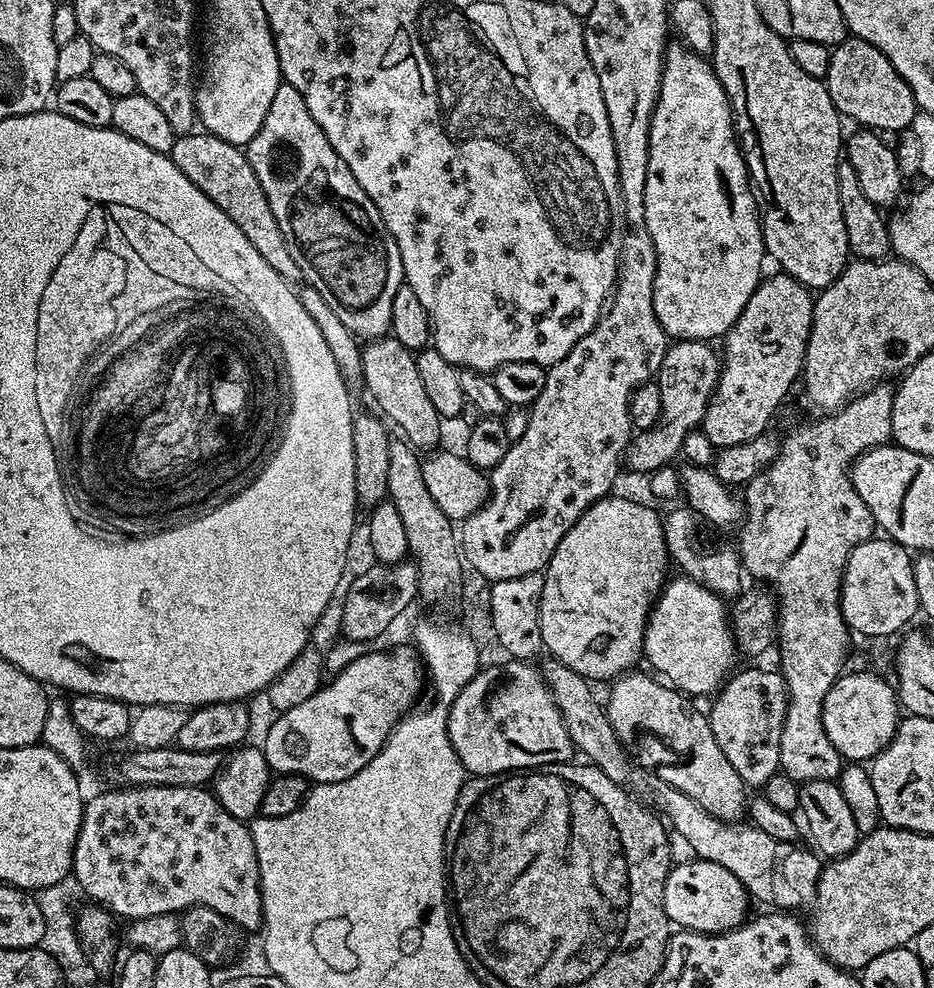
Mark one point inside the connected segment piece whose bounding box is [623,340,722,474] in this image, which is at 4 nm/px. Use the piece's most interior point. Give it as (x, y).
(688, 375)

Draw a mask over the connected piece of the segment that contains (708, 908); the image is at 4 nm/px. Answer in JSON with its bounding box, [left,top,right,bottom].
[664,859,750,932]

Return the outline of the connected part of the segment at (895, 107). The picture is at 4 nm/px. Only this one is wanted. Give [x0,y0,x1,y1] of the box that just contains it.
[826,38,918,133]

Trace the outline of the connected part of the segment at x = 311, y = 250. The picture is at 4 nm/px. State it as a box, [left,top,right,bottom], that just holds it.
[246,83,404,342]

